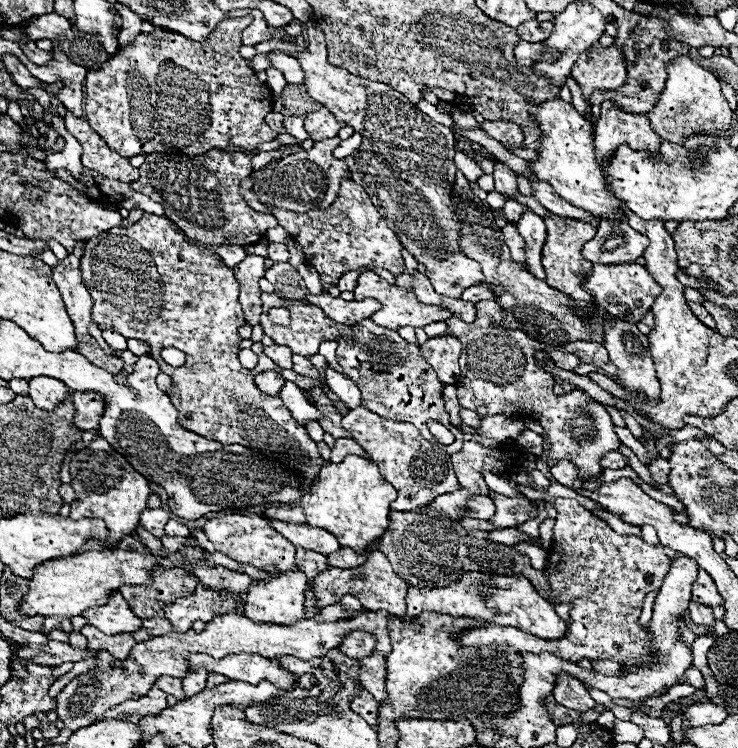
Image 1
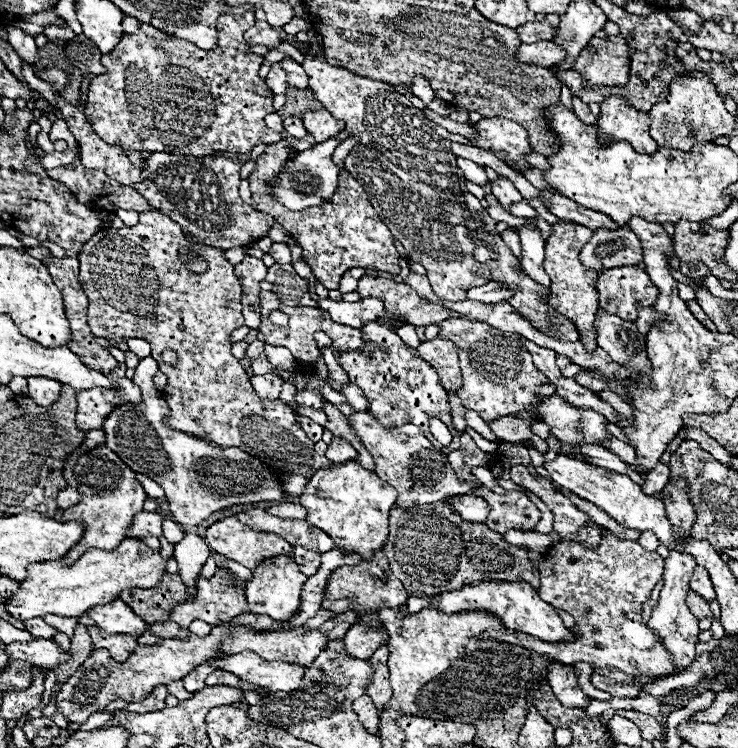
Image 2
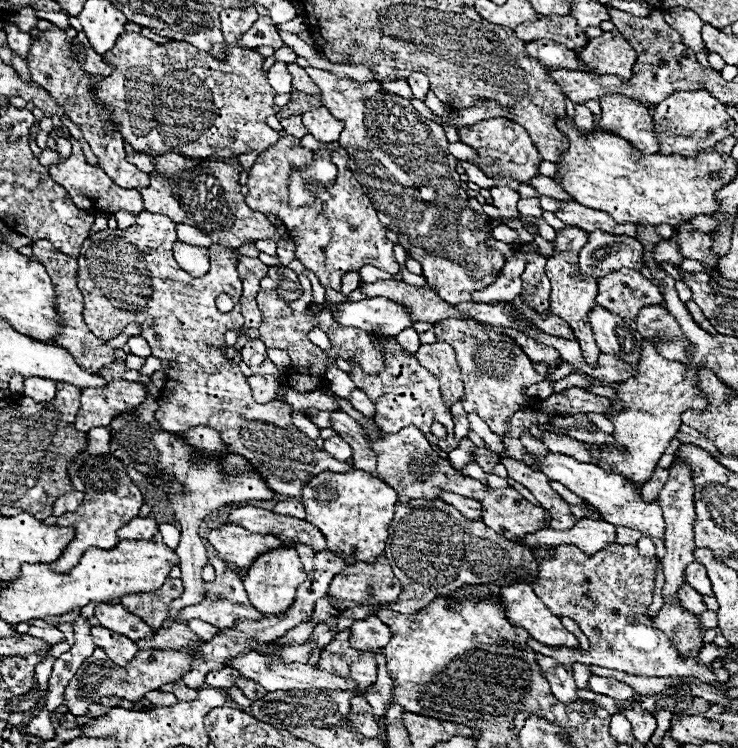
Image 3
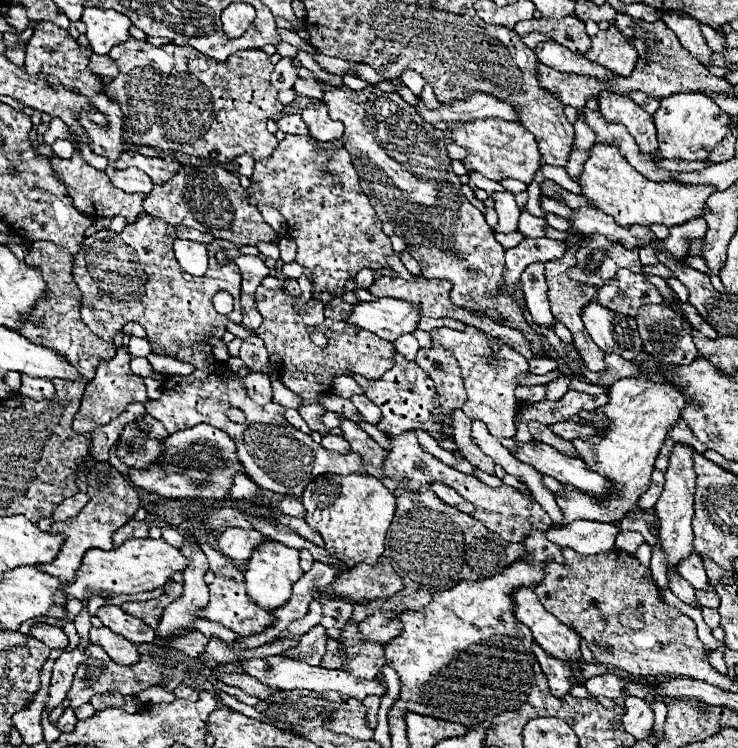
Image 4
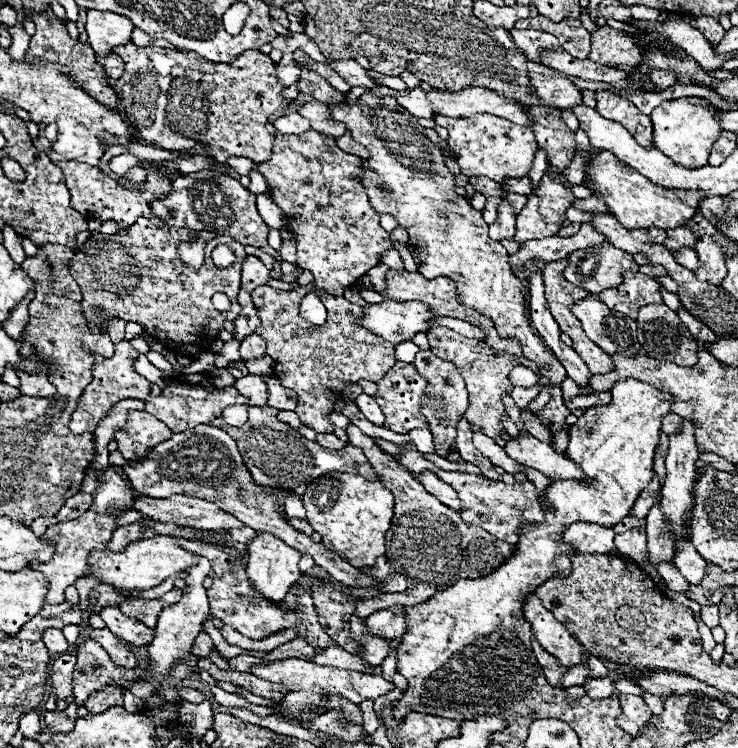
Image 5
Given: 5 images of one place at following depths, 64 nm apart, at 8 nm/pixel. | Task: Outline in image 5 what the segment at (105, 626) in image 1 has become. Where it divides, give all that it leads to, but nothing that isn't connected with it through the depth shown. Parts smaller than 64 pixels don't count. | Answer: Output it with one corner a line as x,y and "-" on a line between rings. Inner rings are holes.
106,606
100,610
102,620
106,622
106,628
114,632
120,640
126,640
132,646
146,646
154,638
154,630
142,624
136,618
130,618
122,614
116,606

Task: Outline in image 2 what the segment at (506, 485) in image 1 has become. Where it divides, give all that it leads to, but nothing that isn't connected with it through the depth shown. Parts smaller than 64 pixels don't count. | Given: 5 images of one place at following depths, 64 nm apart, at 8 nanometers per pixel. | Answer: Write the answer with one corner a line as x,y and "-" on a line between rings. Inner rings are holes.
474,468
474,476
476,476
486,488
490,488
492,492
498,492
498,494
504,494
504,492
506,492
506,490
498,484
496,476
494,476
488,468

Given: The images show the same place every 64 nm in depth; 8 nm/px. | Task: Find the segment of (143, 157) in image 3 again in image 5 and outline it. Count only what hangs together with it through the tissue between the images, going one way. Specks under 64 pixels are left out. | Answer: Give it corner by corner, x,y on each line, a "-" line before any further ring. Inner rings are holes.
129,153
115,156
109,162
109,168
131,168
135,166
144,168
148,172
146,188
144,188
144,190
128,190
128,188
122,188
116,180
108,178
108,176
106,176
102,170
98,170
96,166
80,164
80,174
78,174
80,186
68,186
70,196
72,196
72,208
78,210
82,216
86,216
86,220
102,220
102,222
114,220
114,222
118,222
120,230
130,228
130,224
134,224
134,220
136,220
138,216
150,216
150,220
160,222
160,218
150,212
148,202
164,196
166,192
170,192
172,178
174,178
176,172
178,172
178,162
174,162
174,160
164,160
161,164
166,168
165,172
151,168
145,161
140,161
137,156

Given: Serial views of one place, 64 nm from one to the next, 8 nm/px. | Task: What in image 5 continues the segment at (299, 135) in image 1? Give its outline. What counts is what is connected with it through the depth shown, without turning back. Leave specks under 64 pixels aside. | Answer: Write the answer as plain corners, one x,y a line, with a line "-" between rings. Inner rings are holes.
292,112
292,114
286,114
286,116
280,116
278,120
274,120
274,126
276,126
276,130
282,132
282,134
288,134
288,132
298,134
298,132
306,132
306,130
310,128
308,120
302,118
298,112

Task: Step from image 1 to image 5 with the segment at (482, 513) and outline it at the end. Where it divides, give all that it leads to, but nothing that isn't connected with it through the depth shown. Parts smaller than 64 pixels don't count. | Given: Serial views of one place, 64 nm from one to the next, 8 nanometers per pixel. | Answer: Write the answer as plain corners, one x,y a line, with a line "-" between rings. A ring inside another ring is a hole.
424,472
424,474
418,476
416,480
418,480
430,494
434,494
438,500
442,500
442,504
446,504
446,506
450,506
450,508
454,508
454,510
462,510
462,502
458,500
456,492
454,492
450,486
446,486
442,480
438,480
438,476
434,476
432,472

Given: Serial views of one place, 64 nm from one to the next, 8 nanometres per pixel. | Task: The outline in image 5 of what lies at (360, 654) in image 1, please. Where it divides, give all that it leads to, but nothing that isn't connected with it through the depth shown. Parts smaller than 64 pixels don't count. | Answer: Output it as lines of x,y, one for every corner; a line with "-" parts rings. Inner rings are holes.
394,606
394,608
386,608
370,614
364,620
364,624
372,636
380,636
384,640
396,640
406,630
404,614
406,612
402,606

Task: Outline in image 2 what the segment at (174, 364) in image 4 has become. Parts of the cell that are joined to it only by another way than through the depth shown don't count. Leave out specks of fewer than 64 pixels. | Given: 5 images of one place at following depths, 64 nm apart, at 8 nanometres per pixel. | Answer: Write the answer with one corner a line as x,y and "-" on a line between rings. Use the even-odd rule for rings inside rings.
152,356
140,358
132,382
142,390
140,404
120,404
104,420
106,446
138,474
144,474
158,482
168,496
170,512
176,522
184,528
186,536
174,548
174,560
178,562
180,576
190,584
188,600
194,598
194,588
198,574
210,554
208,544
196,532
196,526
208,518
212,512
232,508
238,504
258,504
258,502
284,502
288,494
282,490
280,478
274,470
260,458
246,454
244,450
232,446
224,448
214,442
206,442
192,434
174,430
166,424
170,408
162,398
162,392
154,386
152,378
158,372
158,362

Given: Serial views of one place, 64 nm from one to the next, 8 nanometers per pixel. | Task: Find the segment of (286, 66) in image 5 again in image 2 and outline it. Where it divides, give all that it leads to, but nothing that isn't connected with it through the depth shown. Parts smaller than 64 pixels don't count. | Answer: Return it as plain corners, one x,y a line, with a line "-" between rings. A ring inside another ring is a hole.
272,64
270,74
268,74
268,78
266,78
266,84
272,88
274,94
284,94
284,92
286,92
286,88
288,88
286,72
280,68
280,64

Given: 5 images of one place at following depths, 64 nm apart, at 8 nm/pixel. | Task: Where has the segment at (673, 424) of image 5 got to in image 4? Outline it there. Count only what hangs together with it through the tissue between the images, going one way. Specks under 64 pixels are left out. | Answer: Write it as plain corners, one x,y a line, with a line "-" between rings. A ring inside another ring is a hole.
678,420
676,426
670,430
670,436
674,442
684,442
684,444
690,444
694,446
698,452
706,452
706,446
702,442
698,442
698,438
694,436
694,432
686,426
684,420

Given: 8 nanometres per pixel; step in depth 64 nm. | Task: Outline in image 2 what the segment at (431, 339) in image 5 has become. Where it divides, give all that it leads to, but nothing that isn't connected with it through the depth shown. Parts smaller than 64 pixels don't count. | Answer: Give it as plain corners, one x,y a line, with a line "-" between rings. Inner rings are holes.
448,318
438,324
439,337
454,340
458,344
458,358
462,368
462,386
456,390
456,396
462,400
466,410
478,412
486,422
500,416
510,416
518,412
530,412
538,416
540,422
550,426
550,436
560,440
558,454
572,456
586,462
584,454
576,454
578,446
602,446
604,440
612,438
608,432
608,420
594,412
572,406
566,398
550,394
538,394
542,384
550,380
534,366
530,352
522,344
522,336
490,328
486,322
466,318

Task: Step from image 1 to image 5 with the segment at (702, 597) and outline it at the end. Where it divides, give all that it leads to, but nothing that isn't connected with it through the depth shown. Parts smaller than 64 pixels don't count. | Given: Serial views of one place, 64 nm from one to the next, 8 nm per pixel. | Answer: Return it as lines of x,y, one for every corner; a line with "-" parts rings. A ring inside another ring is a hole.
690,542
678,544
678,552
674,556
674,564
682,572
682,576
694,586
702,582
706,566
708,566
708,562
702,560
702,556
698,556
698,552
694,552
694,546

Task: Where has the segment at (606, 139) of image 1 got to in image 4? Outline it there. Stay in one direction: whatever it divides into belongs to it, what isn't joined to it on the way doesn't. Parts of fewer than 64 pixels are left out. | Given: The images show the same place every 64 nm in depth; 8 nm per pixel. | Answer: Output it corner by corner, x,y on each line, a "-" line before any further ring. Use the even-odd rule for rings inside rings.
602,92
598,96
598,104
600,104
600,114
606,120
610,120
610,124
624,124
628,128
628,132
634,136
642,152
652,154
658,150
656,128
654,128
652,116
642,106
614,92

